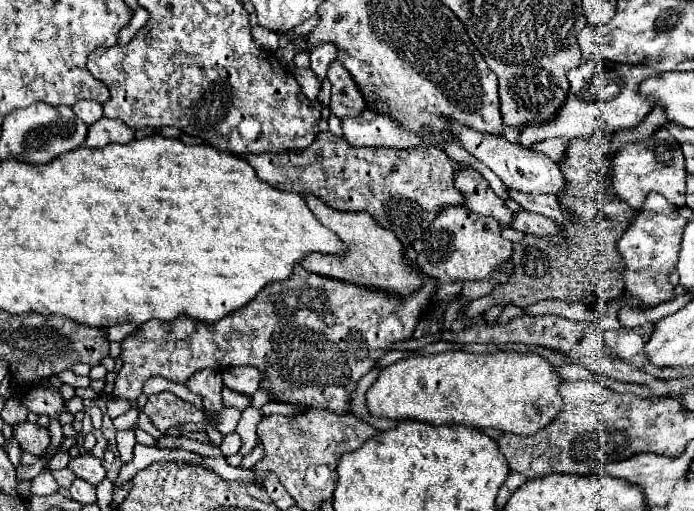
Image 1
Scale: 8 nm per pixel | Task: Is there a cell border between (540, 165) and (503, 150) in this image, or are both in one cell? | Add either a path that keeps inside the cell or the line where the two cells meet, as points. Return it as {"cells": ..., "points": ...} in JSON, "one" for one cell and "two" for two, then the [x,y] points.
{"cells":"one","points":[[520,155]]}

